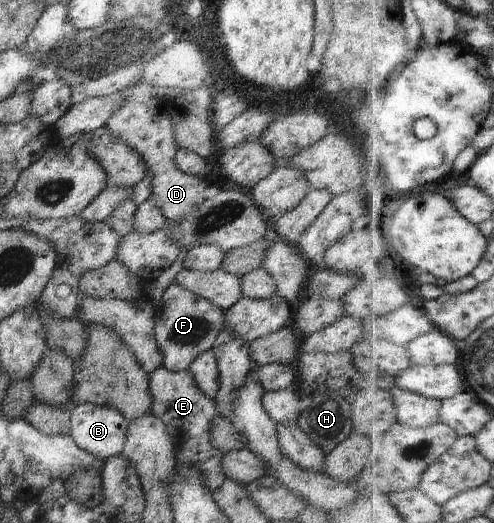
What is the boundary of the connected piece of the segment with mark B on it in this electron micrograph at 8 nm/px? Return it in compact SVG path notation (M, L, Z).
M85 403L70 411L69 435L81 449L102 461L121 454L129 421L115 408Z

